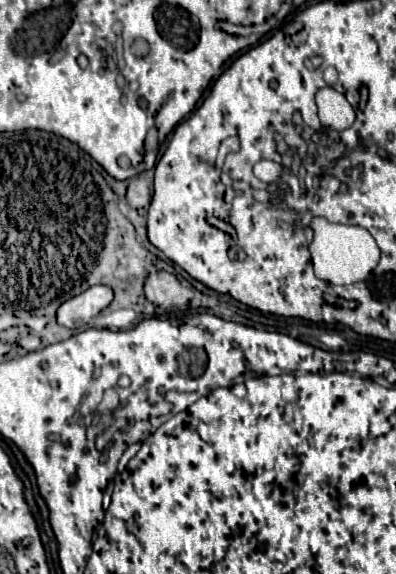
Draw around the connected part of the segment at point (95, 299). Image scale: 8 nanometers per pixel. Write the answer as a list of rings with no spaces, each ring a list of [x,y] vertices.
[[[102,284],[92,286],[58,308],[58,322],[66,328],[80,328],[88,324],[94,316],[98,316],[104,308],[108,308],[112,298],[114,298],[112,288]]]

